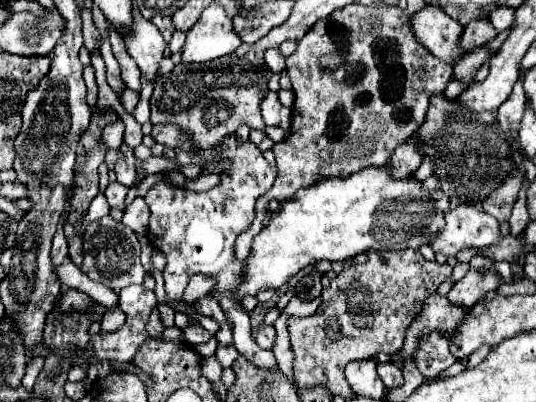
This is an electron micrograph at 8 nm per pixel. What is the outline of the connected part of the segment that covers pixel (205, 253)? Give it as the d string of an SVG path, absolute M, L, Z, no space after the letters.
M228 136L224 138L224 142L220 144L222 152L219 152L215 161L208 162L209 164L217 163L222 159L230 159L232 164L230 168L220 171L218 174L221 176L221 182L208 190L208 192L188 192L184 188L174 188L174 186L168 186L168 184L156 184L148 194L146 194L146 204L150 208L150 226L148 226L148 238L152 240L152 244L166 256L166 268L164 268L164 282L166 282L166 294L170 300L182 300L182 294L190 282L190 278L194 274L202 274L202 276L208 276L214 280L214 296L218 298L224 314L226 314L226 322L230 324L232 332L234 332L234 346L236 350L254 366L258 368L264 368L264 370L270 370L270 372L280 372L278 368L278 362L274 358L274 354L270 350L262 350L256 342L254 342L254 336L252 336L252 326L250 326L250 316L246 312L246 308L242 306L242 302L238 302L238 298L234 298L234 286L240 286L240 280L242 280L242 262L236 258L236 250L234 250L234 242L238 238L240 232L248 230L252 220L254 220L254 206L256 206L256 200L266 194L272 184L274 184L274 178L276 178L276 166L268 164L262 156L262 152L246 142L246 144L240 144L236 140L236 136Z

